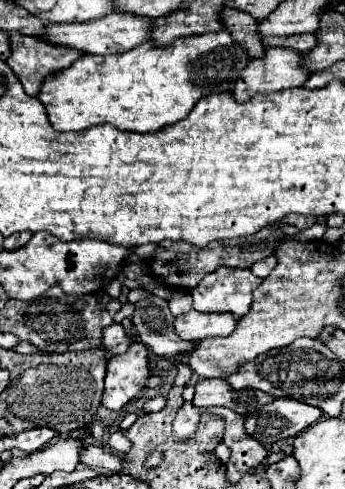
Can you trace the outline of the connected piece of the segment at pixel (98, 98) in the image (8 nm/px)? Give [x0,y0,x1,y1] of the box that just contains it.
[38,31,250,133]

